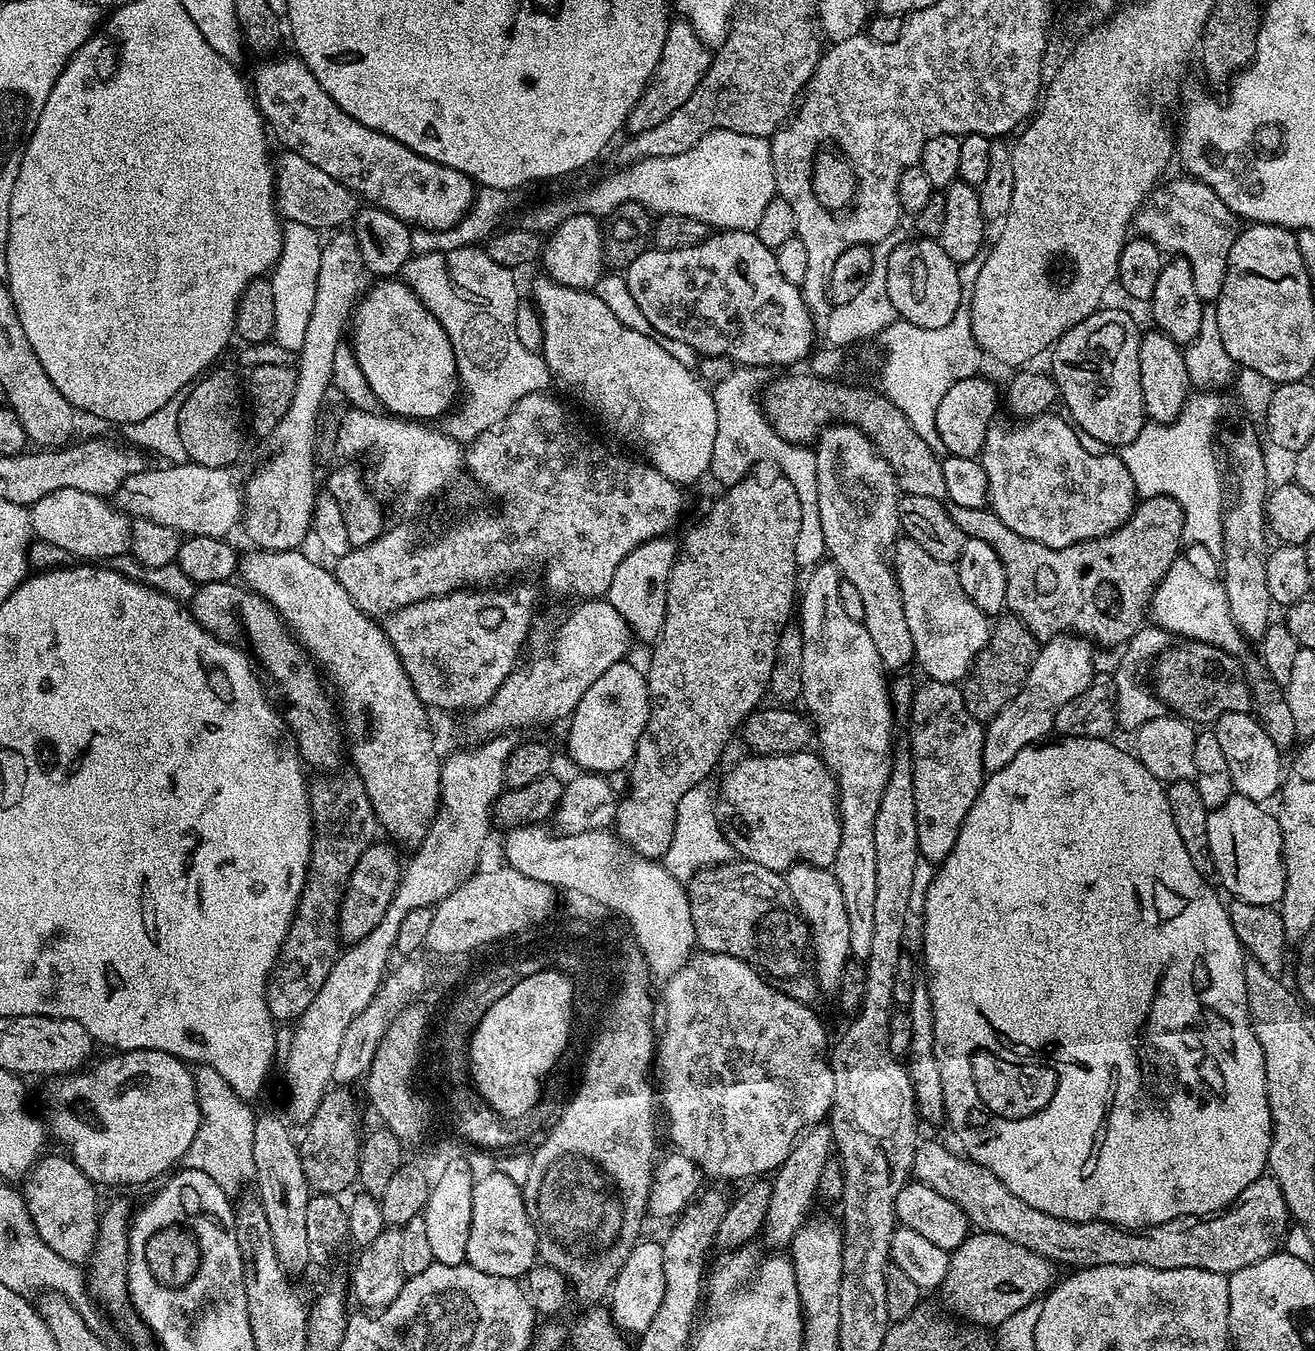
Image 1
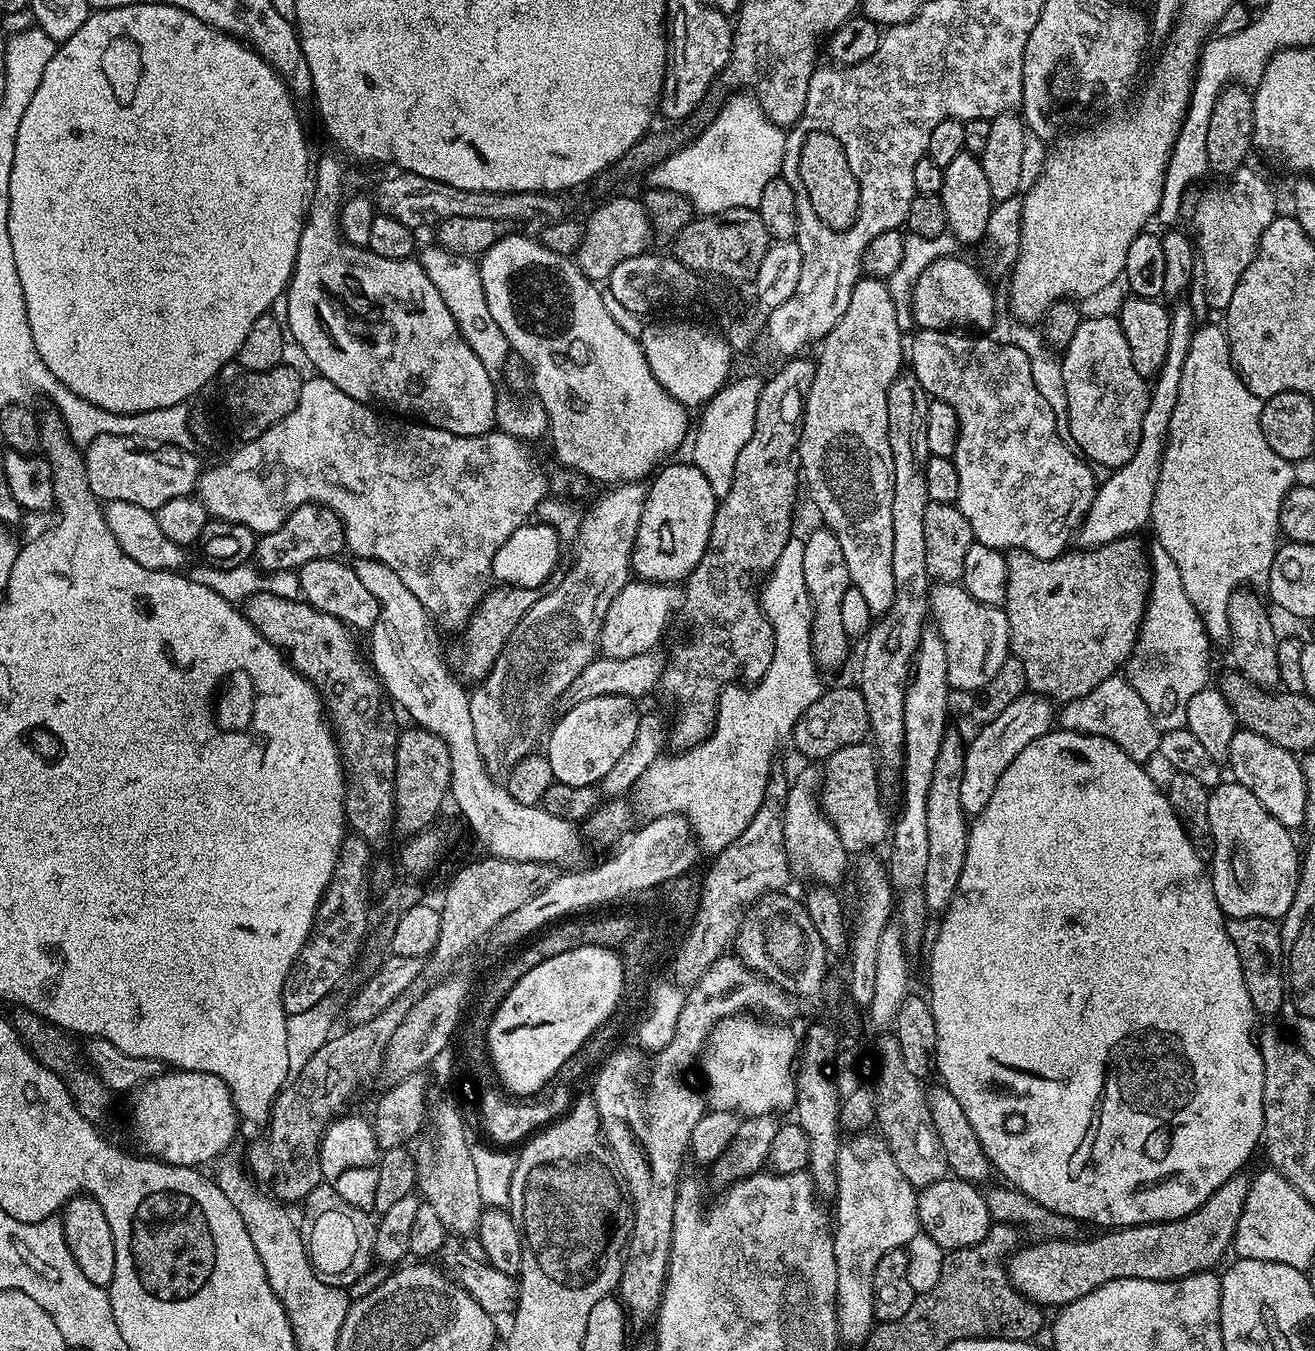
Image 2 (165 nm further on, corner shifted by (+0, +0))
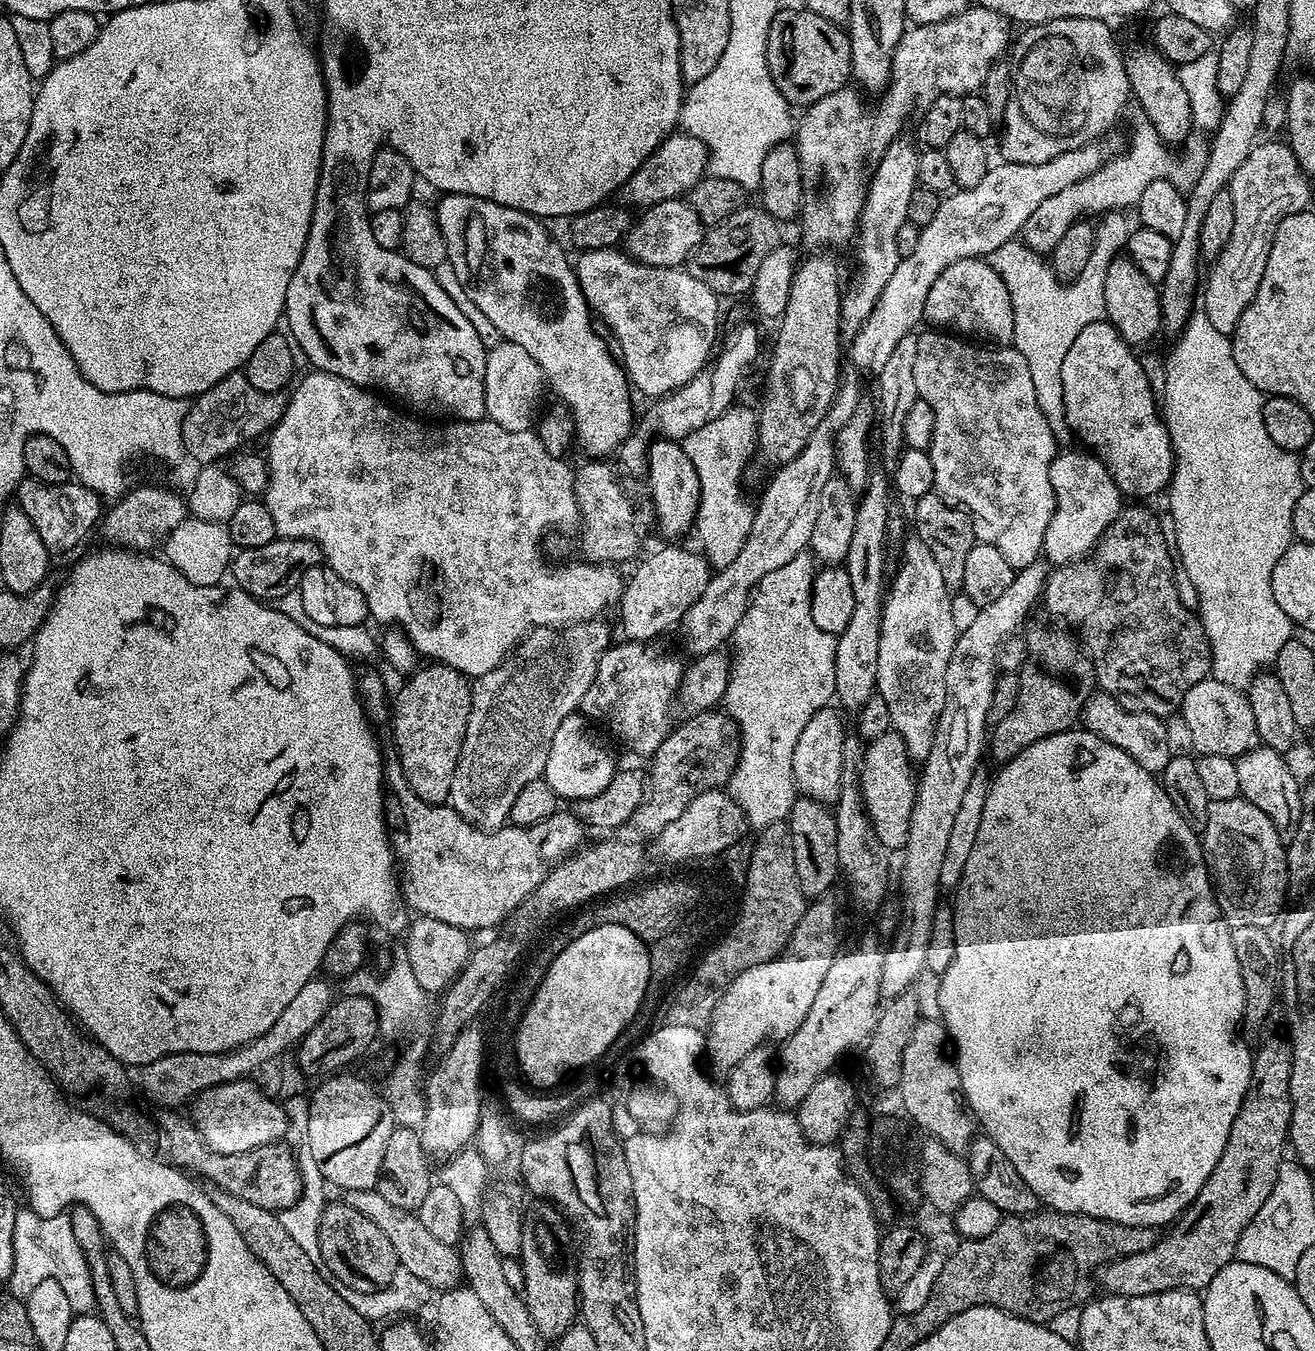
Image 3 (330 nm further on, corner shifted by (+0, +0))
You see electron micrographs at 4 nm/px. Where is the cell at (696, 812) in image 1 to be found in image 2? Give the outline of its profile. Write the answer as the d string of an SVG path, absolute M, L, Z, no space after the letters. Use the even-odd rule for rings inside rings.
M793 538L786 542L786 546L782 546L782 554L778 554L778 558L774 562L774 566L768 569L766 579L763 581L762 587L759 589L760 608L764 612L764 616L770 622L772 633L774 634L774 658L770 658L770 666L766 670L766 674L762 674L760 680L755 681L748 688L739 688L739 683L733 682L728 684L720 691L720 699L716 705L716 725L712 727L712 734L706 739L701 740L699 744L695 744L693 748L686 748L677 751L676 756L661 755L650 766L646 766L646 770L642 770L642 776L638 778L636 784L630 793L630 801L641 812L642 817L651 818L662 815L680 815L686 820L692 828L695 841L701 853L709 852L715 854L721 852L726 846L730 846L730 842L734 842L734 838L738 838L738 834L742 834L742 830L746 830L746 826L750 826L750 818L754 818L754 814L758 814L758 810L765 800L764 795L768 789L768 782L772 778L774 765L772 759L776 756L776 747L780 744L780 739L791 737L794 726L798 722L798 718L802 718L802 714L809 708L814 706L814 702L818 702L820 695L826 691L826 684L820 681L822 669L816 664L816 659L812 653L812 603L810 602L810 594L806 590L806 578L802 575L802 550L804 549L804 541L800 538Z

